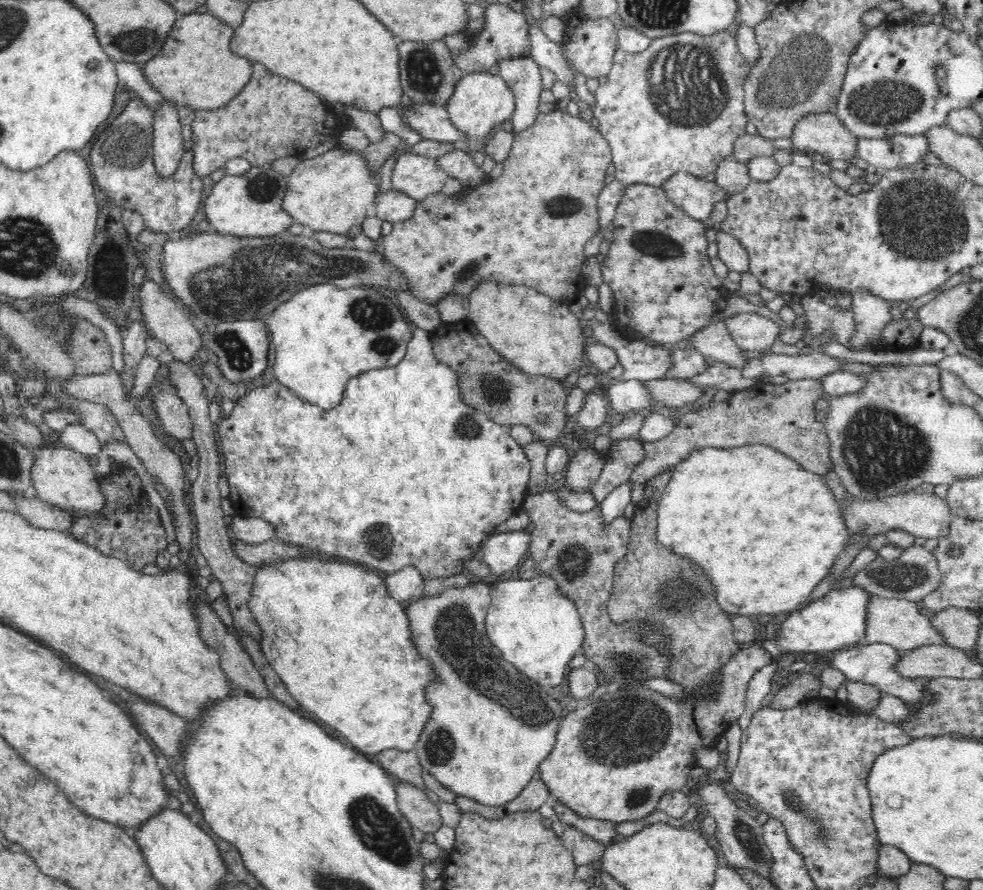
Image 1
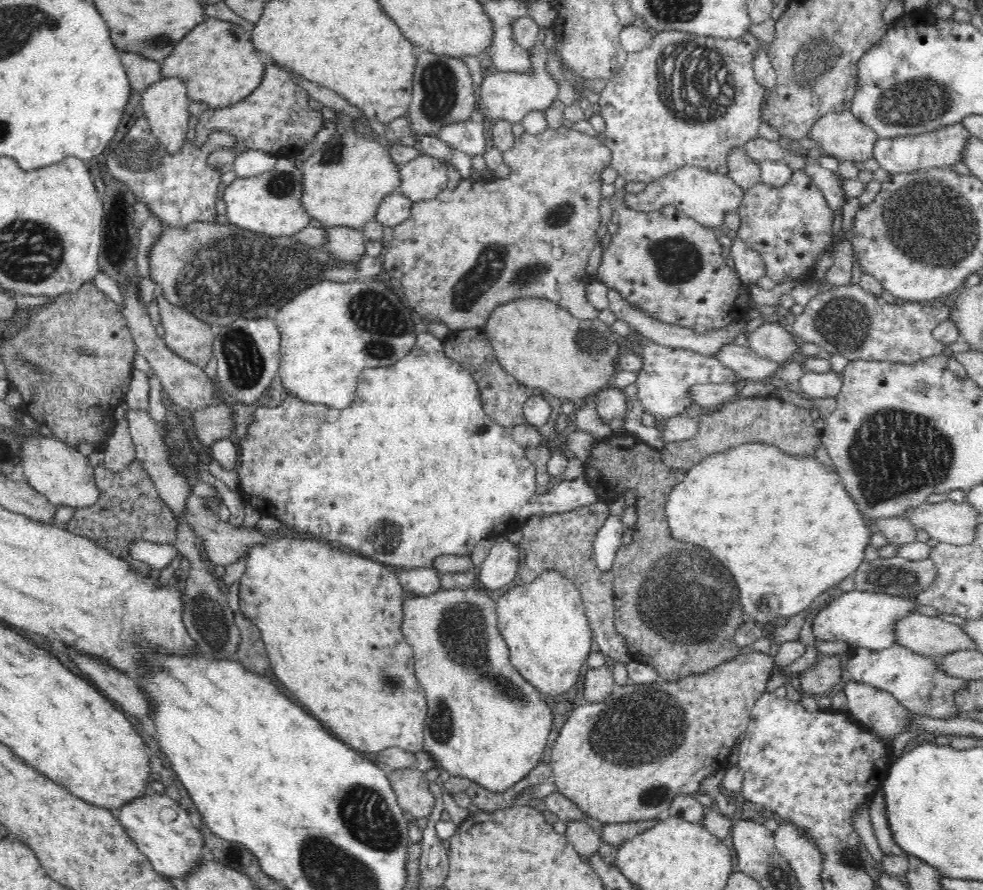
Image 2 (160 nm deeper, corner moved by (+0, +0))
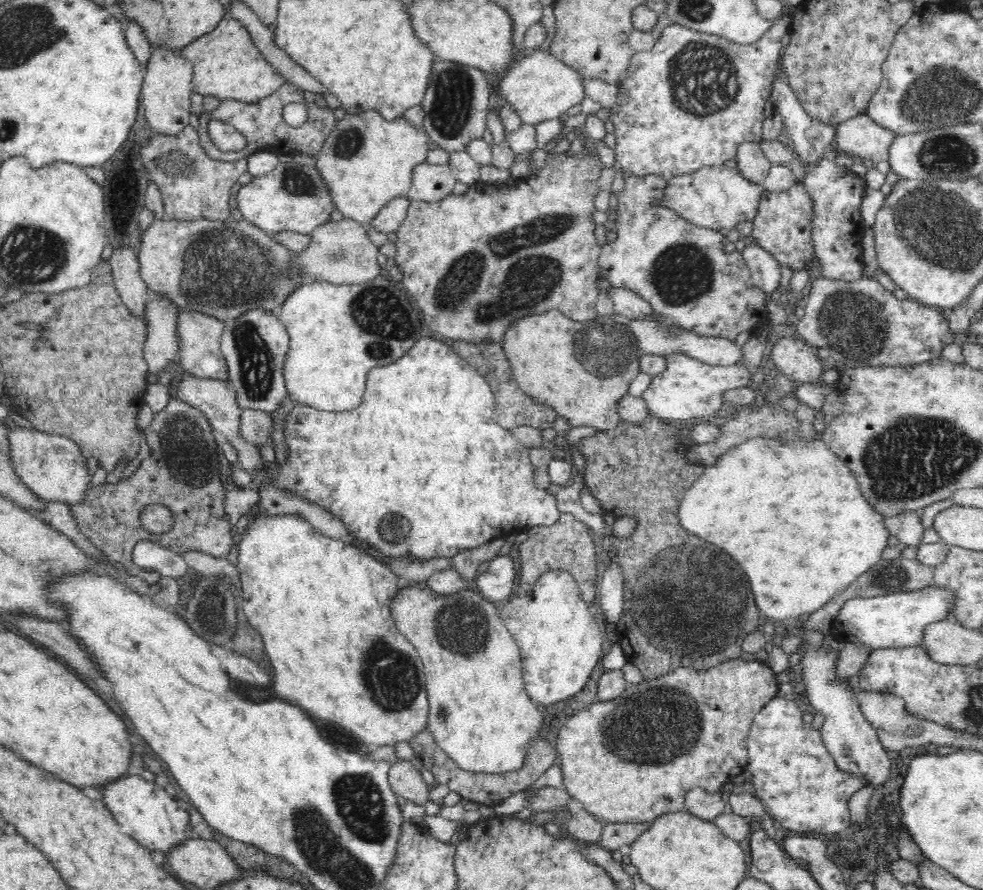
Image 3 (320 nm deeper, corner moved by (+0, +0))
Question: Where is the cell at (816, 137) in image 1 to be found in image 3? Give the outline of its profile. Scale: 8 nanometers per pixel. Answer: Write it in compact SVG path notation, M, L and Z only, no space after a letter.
M864 114L848 118L844 122L838 122L834 127L835 140L833 143L836 144L836 151L838 153L848 153L856 160L861 161L872 160L872 162L878 163L887 160L890 144L897 138L890 130L883 129L882 126L870 120L870 117Z

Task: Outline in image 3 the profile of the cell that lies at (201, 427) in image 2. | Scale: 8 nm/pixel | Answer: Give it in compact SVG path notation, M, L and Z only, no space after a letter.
M242 409L240 416L240 435L255 445L271 445L272 415L266 411Z

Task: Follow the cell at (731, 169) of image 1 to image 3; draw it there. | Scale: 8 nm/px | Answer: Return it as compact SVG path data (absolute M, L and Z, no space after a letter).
M746 142L738 146L736 152L737 167L745 179L762 185L771 166L770 160L764 154L763 142Z

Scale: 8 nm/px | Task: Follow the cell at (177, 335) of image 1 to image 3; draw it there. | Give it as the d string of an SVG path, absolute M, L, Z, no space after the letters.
M178 310L178 326L176 326L181 343L178 363L186 374L198 378L215 378L228 380L226 360L220 349L220 340L224 331L224 321L198 311Z

